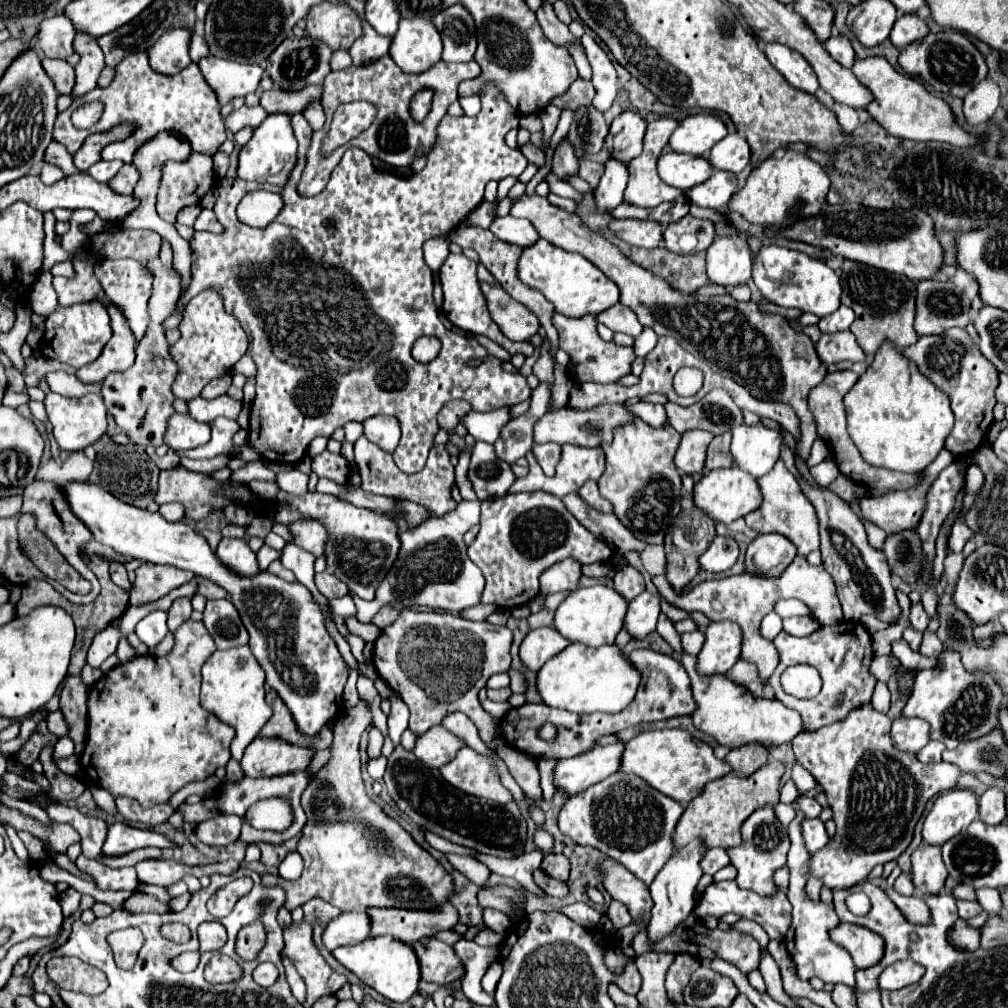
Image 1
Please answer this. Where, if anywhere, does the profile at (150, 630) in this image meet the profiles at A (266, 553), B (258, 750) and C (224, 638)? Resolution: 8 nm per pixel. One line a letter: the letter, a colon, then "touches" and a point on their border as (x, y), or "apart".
A: apart
B: apart
C: apart

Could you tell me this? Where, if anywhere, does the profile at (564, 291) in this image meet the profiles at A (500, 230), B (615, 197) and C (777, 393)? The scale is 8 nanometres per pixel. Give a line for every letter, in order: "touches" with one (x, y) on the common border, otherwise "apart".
A: touches (530, 245)
B: apart
C: touches (588, 260)

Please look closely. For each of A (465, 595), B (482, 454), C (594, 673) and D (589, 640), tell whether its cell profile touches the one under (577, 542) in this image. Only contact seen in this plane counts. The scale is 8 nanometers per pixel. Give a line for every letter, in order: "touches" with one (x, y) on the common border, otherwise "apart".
A: touches (480, 570)
B: touches (495, 498)
C: apart
D: apart

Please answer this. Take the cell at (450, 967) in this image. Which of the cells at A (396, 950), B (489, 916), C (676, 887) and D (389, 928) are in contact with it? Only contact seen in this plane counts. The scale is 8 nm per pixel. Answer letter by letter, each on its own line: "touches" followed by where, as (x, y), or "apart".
A: touches (417, 960)
B: apart
C: apart
D: touches (423, 938)

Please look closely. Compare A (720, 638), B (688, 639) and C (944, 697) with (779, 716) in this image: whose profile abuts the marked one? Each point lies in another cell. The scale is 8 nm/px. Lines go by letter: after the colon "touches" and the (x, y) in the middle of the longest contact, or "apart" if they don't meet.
A: touches (704, 676)
B: touches (690, 654)
C: apart

